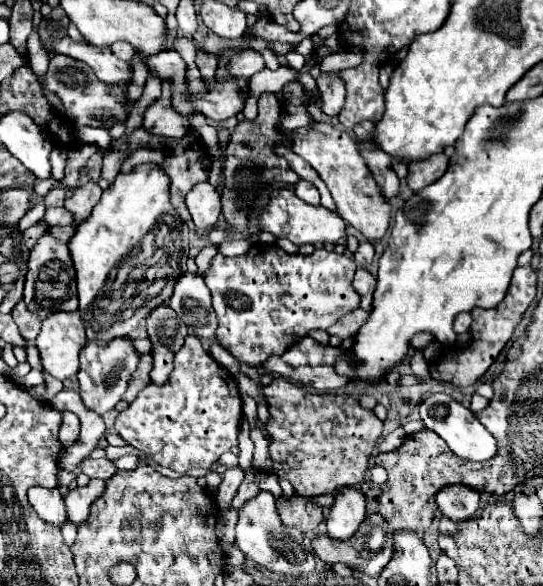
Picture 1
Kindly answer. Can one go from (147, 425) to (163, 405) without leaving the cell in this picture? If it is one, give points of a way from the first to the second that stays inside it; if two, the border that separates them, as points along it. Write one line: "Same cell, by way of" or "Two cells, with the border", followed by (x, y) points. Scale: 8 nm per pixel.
Same cell, by way of (158, 412)

